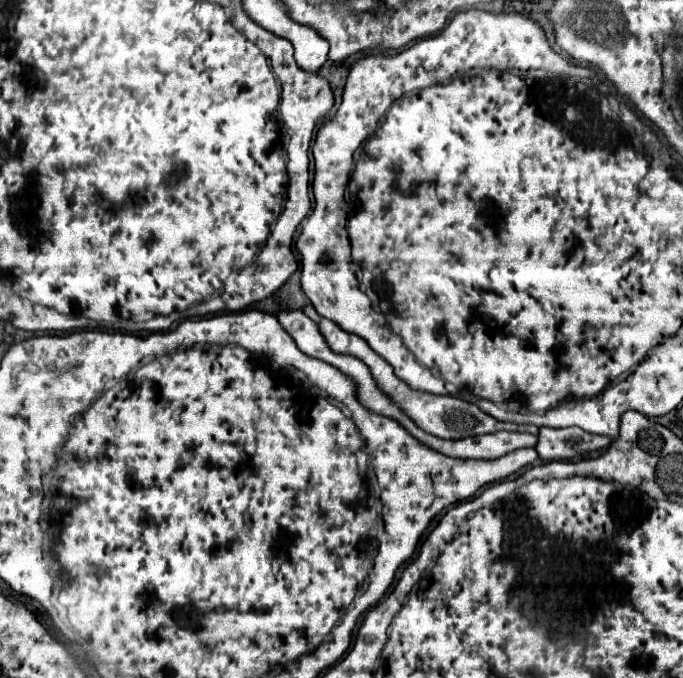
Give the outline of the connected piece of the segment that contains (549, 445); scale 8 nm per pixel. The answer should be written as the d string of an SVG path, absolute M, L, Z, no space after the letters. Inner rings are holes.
M540 427L536 449L542 461L556 461L604 449L610 445L610 441L612 441L610 437L592 435L582 431L580 427L564 427L564 429Z

